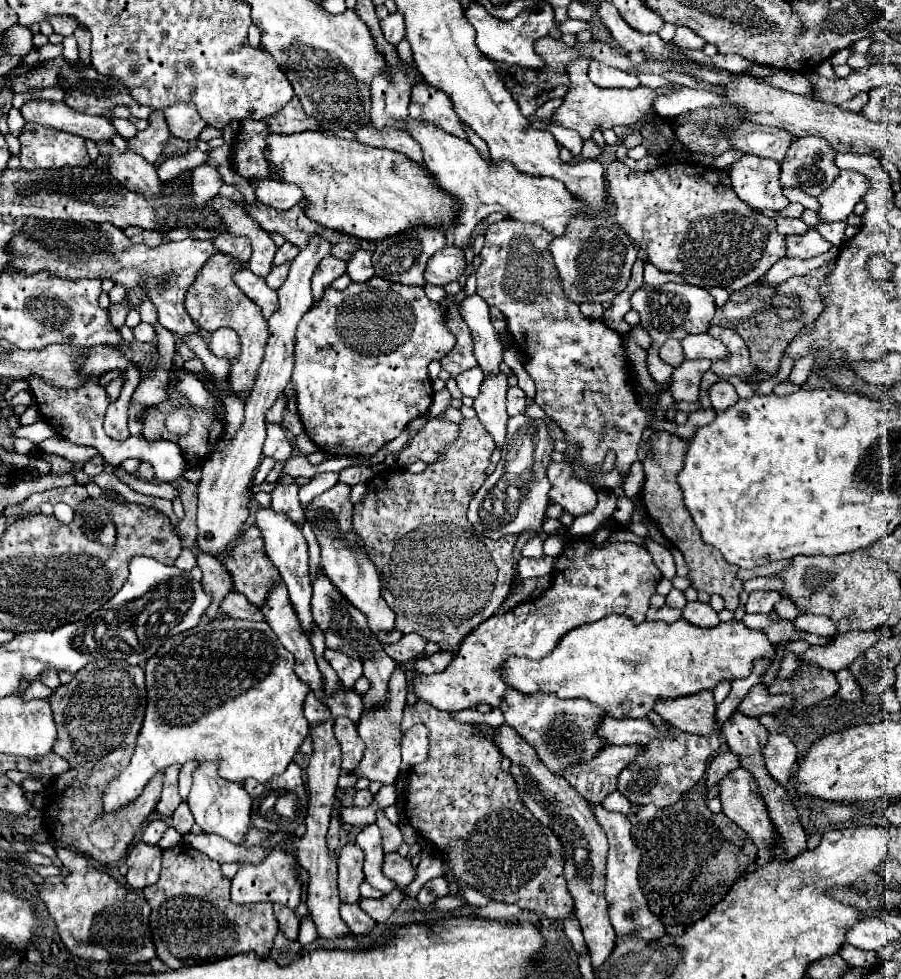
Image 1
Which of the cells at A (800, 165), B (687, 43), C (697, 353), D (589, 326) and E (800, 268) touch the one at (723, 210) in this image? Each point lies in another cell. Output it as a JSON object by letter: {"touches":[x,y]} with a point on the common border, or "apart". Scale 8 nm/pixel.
{"A":"apart","B":"apart","C":"apart","D":"apart","E":{"touches":[772,265]}}

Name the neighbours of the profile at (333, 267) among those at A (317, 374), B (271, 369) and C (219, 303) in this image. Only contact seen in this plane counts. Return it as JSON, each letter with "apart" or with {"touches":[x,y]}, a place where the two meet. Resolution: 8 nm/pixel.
{"A":{"touches":[322,292]},"B":{"touches":[313,273]},"C":"apart"}

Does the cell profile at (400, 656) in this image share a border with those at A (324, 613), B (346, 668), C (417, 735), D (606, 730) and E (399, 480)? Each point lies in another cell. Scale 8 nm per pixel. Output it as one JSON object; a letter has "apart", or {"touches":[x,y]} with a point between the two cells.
{"A":{"touches":[388,655]},"B":"apart","C":"apart","D":"apart","E":{"touches":[418,634]}}

